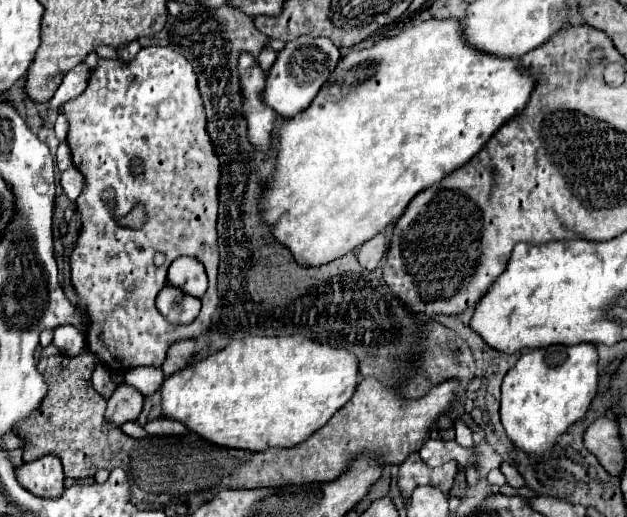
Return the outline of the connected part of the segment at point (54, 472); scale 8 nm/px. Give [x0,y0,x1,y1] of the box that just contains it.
[16,455,64,497]

